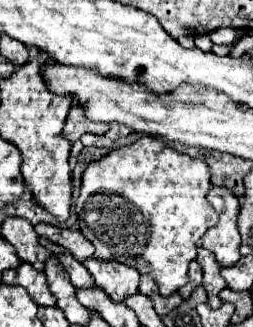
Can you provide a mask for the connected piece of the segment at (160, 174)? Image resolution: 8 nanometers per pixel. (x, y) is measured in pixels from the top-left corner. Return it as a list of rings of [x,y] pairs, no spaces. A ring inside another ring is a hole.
[[[141,137],[133,145],[115,149],[103,159],[87,165],[77,199],[79,231],[93,243],[97,259],[135,267],[141,275],[153,277],[159,293],[167,297],[179,287],[187,285],[189,263],[197,257],[199,241],[207,233],[207,229],[217,223],[217,213],[207,201],[209,189],[209,167],[203,161],[177,153],[161,139]]]

